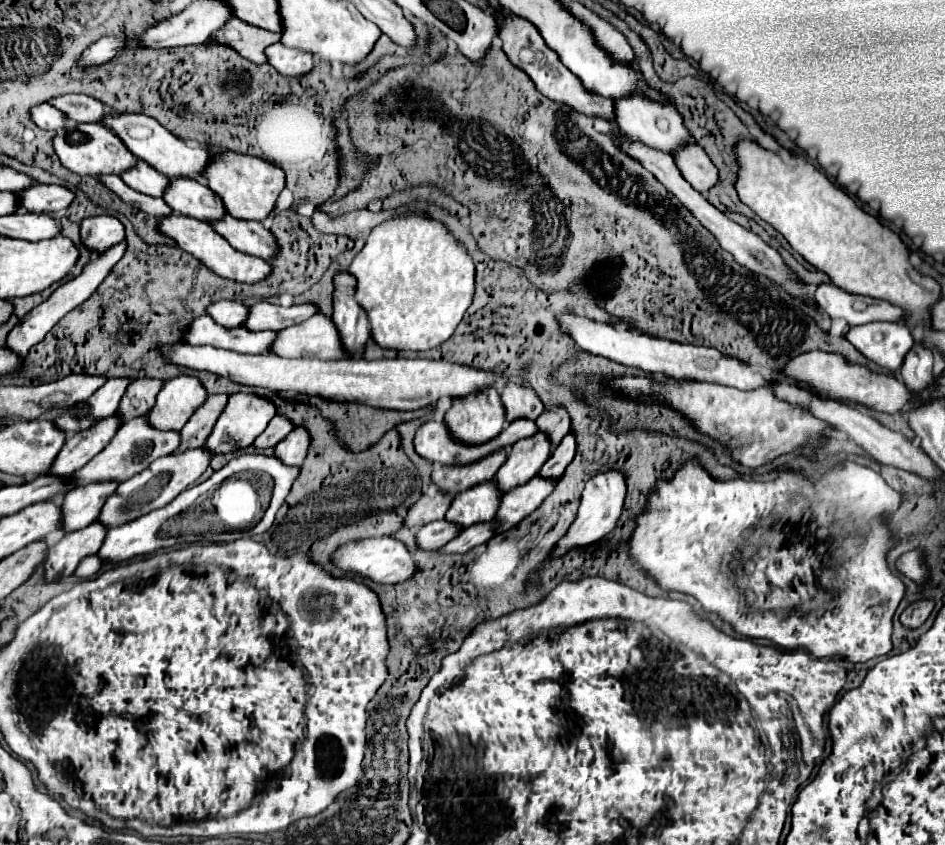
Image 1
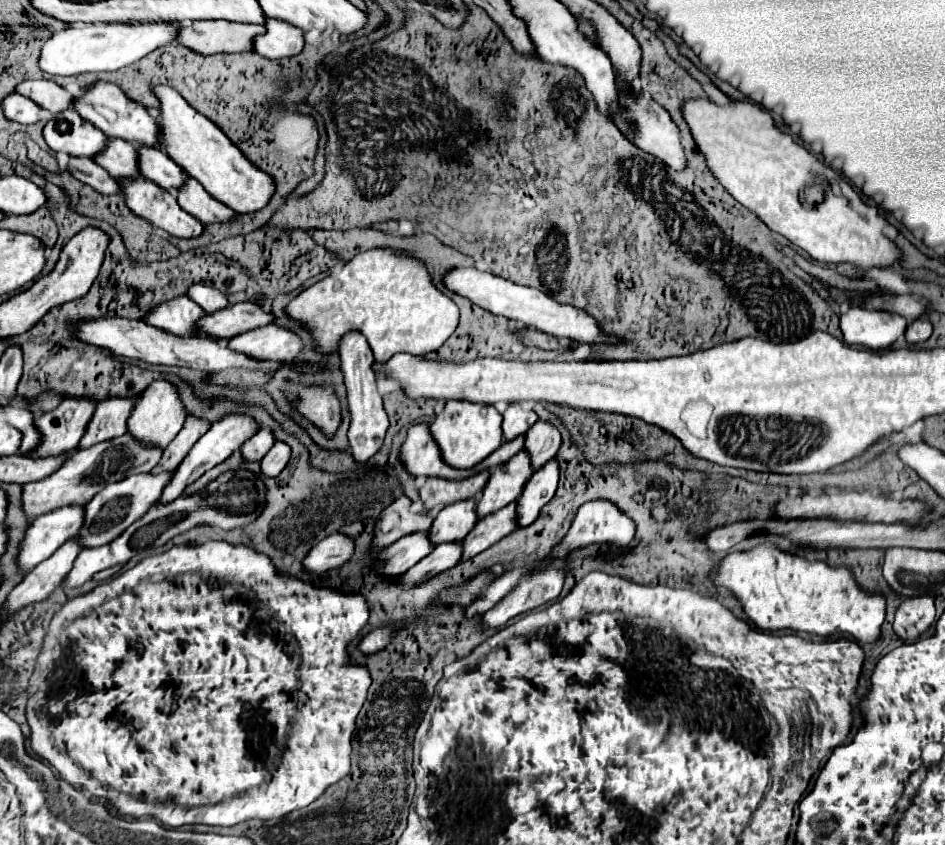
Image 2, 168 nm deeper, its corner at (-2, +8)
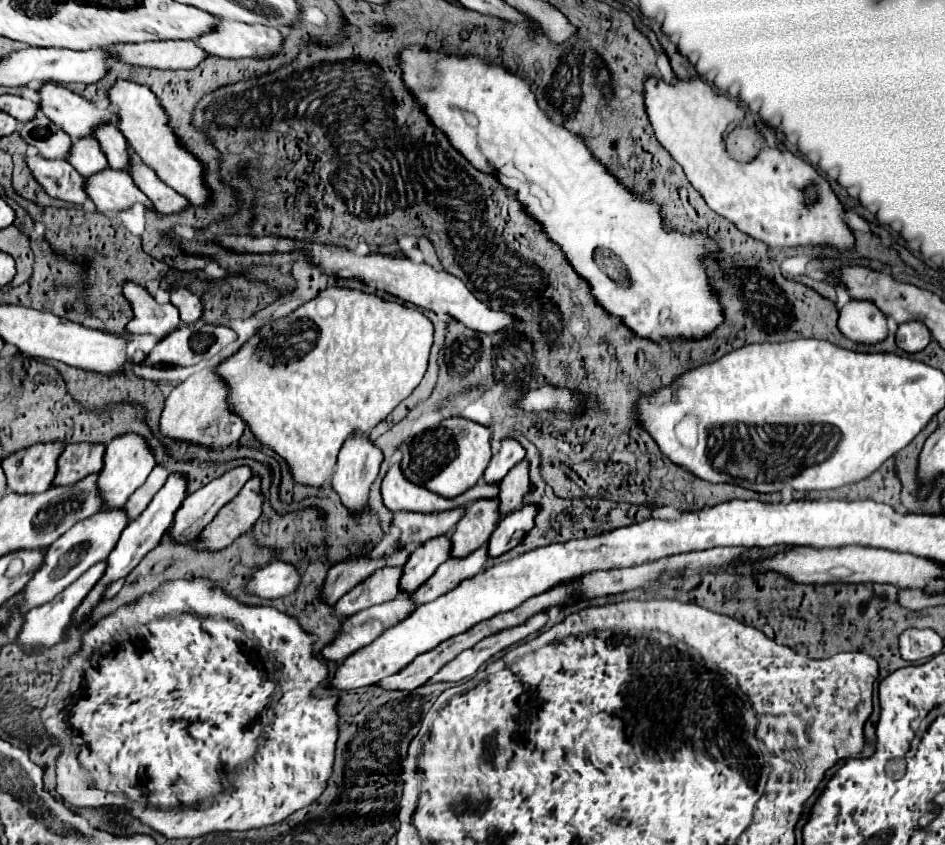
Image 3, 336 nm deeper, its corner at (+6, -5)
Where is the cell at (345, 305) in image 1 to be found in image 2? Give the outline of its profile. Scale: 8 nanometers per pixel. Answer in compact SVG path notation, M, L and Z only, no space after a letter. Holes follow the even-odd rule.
M358 331L346 333L340 343L340 367L344 373L344 383L348 391L348 409L350 409L350 429L348 429L348 445L356 463L368 463L376 451L384 443L384 435L388 429L388 415L382 407L382 395L376 389L376 375L372 371L372 351L366 343L366 337Z

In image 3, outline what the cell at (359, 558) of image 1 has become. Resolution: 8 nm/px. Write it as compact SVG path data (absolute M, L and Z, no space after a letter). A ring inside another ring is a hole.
M272 562L252 576L248 590L260 598L282 598L300 586L300 572L290 562Z

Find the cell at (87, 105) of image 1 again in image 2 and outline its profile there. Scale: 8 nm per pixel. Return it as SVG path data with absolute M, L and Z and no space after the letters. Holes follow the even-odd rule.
M24 81L16 85L16 93L32 99L36 105L50 113L60 113L72 107L72 95L54 81Z

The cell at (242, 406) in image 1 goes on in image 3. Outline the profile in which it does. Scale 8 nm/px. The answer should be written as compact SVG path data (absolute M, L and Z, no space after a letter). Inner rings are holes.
M180 472L170 474L168 480L166 480L166 484L158 490L158 494L156 494L156 496L152 498L152 502L148 504L148 508L146 508L136 520L132 520L132 522L124 528L124 532L122 532L116 548L114 548L112 554L108 556L108 568L106 568L102 580L92 588L92 592L86 596L86 600L80 604L80 608L78 608L78 610L74 612L74 616L72 616L76 624L82 622L82 620L90 614L90 610L100 602L102 592L104 592L104 588L106 588L108 582L118 580L118 578L126 578L128 572L144 558L144 554L148 554L148 552L160 542L160 536L172 526L174 514L176 514L176 510L182 506L182 502L184 502L186 496L188 496L188 478L186 478L184 474L180 474Z

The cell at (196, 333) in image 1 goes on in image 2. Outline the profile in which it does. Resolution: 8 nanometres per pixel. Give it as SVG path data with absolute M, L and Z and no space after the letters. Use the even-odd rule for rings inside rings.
M184 295L184 297L176 297L176 299L170 299L168 303L160 303L152 307L152 311L148 311L144 321L152 327L164 329L174 335L196 335L198 333L196 321L202 315L204 311L196 307L196 303L192 303L192 299Z

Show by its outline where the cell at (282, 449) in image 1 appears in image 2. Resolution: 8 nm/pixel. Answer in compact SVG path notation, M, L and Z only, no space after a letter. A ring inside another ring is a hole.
M274 443L274 447L260 461L260 469L266 477L276 477L290 459L290 447L286 443Z

